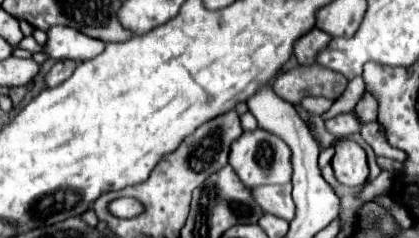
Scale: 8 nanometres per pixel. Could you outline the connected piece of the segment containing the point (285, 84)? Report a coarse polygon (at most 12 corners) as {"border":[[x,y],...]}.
{"border":[[299,65],[273,79],[279,97],[337,99],[349,81],[325,67]]}

